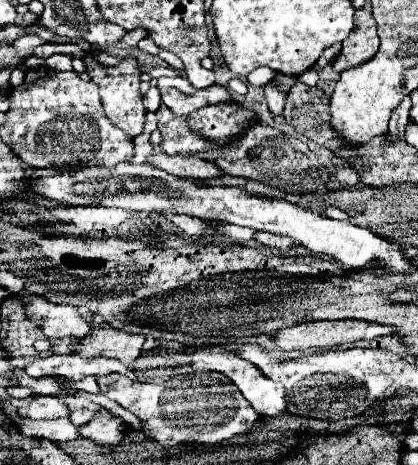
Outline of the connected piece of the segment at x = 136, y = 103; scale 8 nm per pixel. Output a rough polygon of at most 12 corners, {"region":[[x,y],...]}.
{"region":[[85,53],[105,115],[127,135],[143,133],[139,63],[103,69]]}

